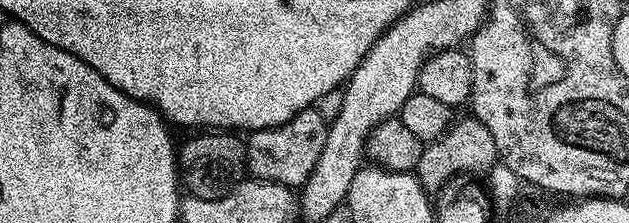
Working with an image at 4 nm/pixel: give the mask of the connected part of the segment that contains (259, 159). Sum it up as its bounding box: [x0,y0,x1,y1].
[245,107,327,189]

